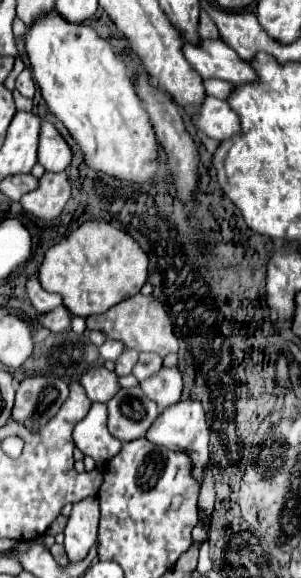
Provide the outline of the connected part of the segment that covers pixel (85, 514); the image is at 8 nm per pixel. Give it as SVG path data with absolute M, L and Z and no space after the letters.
M89 496L79 504L73 504L73 512L69 516L65 528L65 550L71 562L83 560L89 548L97 542L99 528L99 498Z

